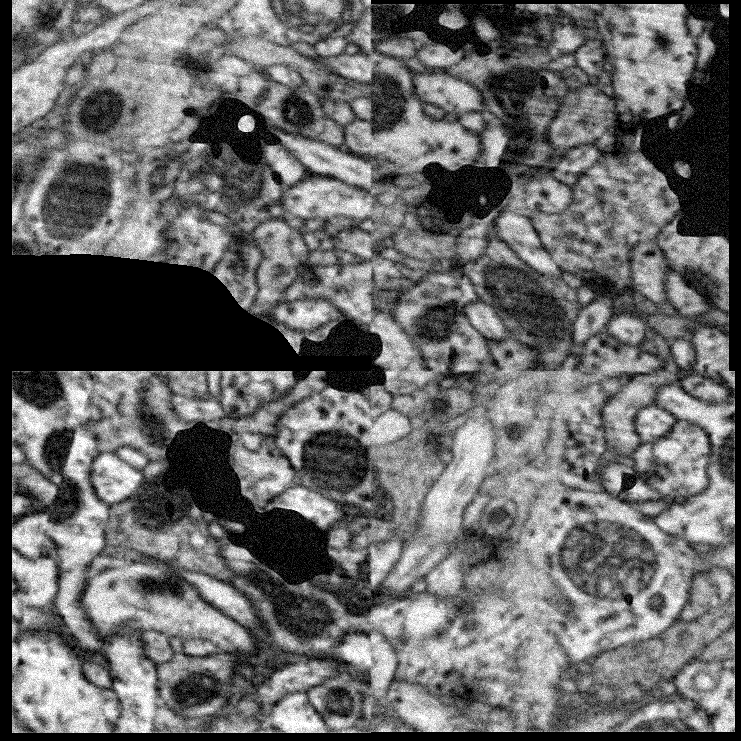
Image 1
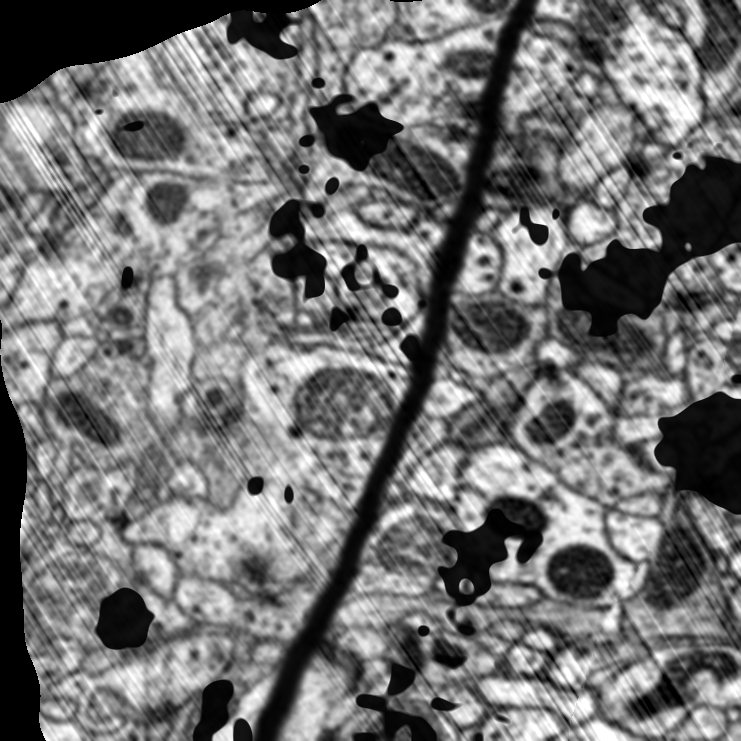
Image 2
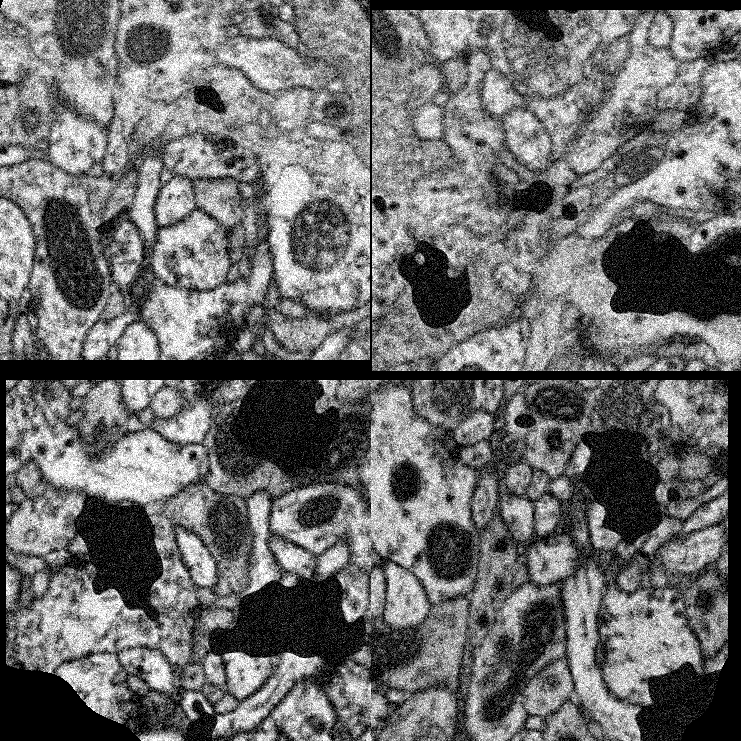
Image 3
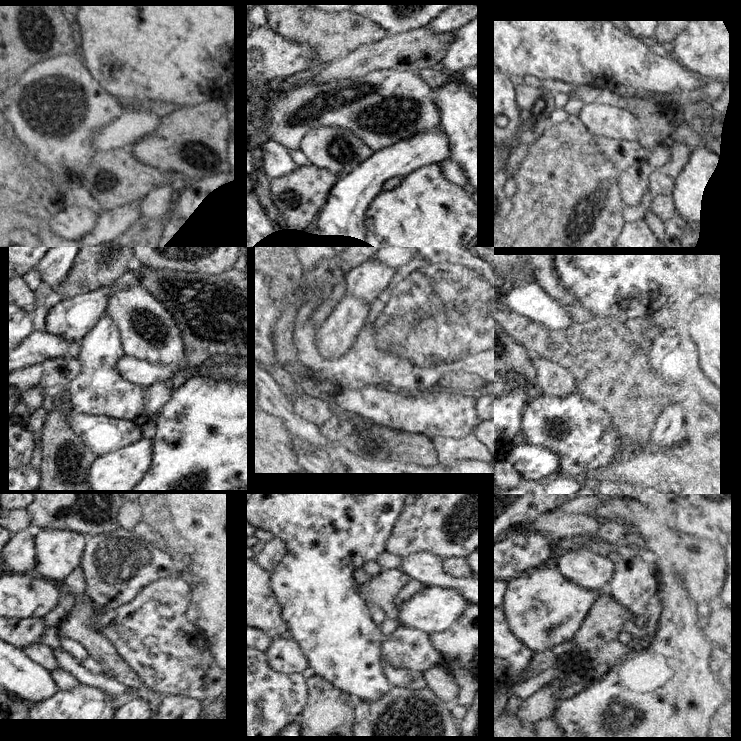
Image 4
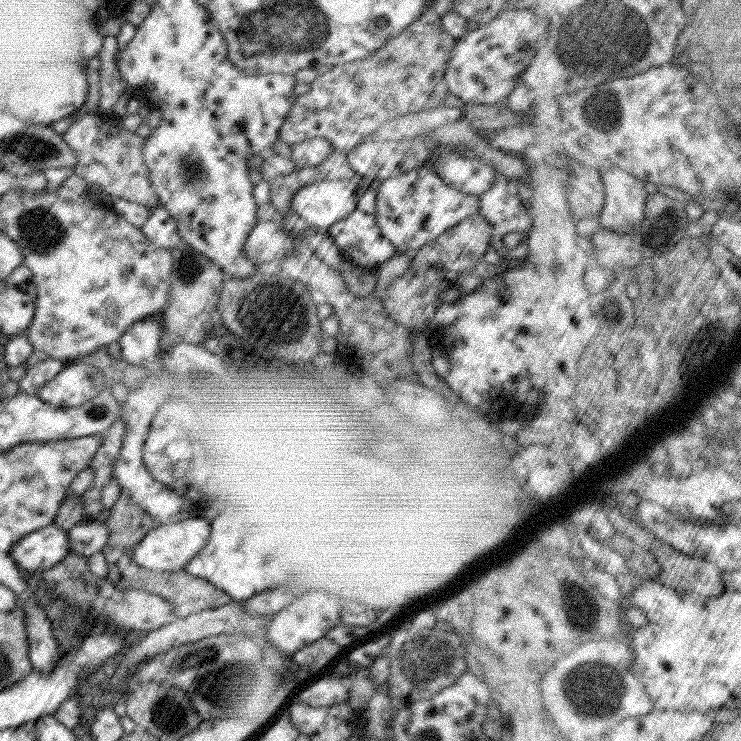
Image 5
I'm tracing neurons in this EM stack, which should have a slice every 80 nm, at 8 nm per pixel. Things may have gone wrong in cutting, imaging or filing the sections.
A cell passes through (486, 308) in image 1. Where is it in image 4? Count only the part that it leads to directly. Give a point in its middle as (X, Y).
(99, 390)

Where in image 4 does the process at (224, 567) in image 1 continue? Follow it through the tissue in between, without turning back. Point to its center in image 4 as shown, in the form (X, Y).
(65, 463)

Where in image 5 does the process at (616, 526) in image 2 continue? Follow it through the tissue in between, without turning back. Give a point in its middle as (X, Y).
(170, 547)

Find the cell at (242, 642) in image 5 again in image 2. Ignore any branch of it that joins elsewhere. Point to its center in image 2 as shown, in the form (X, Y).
(651, 697)

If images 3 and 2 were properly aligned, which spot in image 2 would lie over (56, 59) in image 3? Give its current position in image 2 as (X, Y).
(193, 117)

